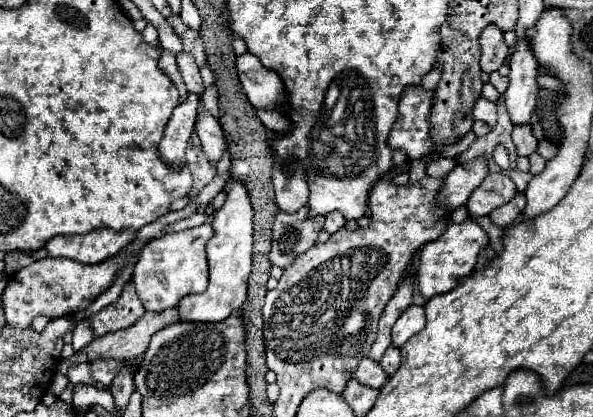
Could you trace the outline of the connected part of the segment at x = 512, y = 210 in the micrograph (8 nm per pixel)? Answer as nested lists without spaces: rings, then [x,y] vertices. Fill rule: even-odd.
[[[518,191],[516,197],[514,197],[510,203],[504,203],[502,207],[494,209],[494,211],[490,213],[490,219],[492,219],[498,227],[504,227],[504,225],[516,221],[516,217],[520,215],[520,211],[522,211],[524,205],[526,205],[526,197],[524,197],[522,191]]]

